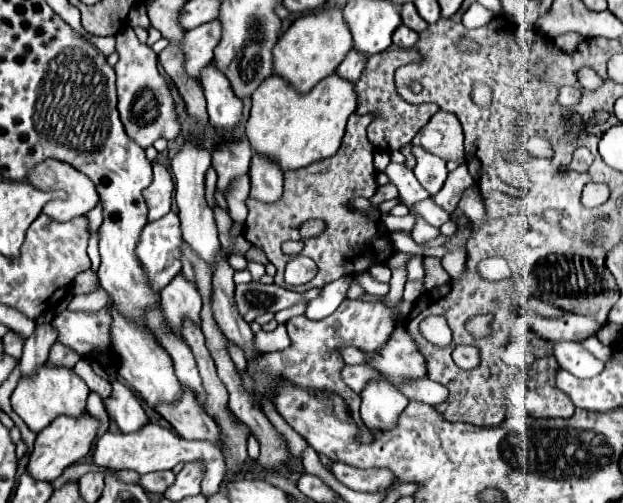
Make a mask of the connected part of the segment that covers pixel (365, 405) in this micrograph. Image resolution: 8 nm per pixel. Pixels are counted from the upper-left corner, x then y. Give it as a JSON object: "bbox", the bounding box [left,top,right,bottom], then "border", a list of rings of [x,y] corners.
{"bbox":[361,380,407,430],"border":[[[371,380],[361,392],[361,418],[371,430],[391,430],[407,402],[387,380]]]}

